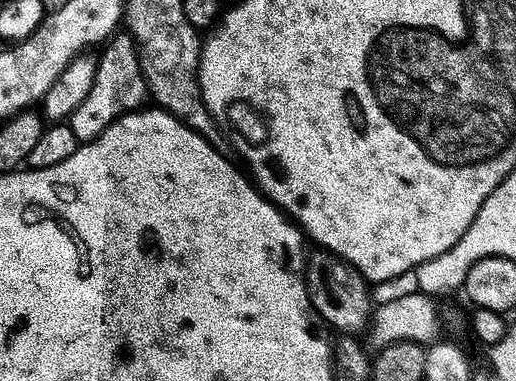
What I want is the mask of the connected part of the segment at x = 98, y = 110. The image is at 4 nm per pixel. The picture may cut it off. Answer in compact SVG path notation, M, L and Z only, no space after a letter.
M129 37L118 38L111 38L105 44L106 52L98 59L98 72L92 91L85 98L84 105L80 105L80 109L76 109L68 120L68 125L72 133L76 133L79 144L100 138L117 119L123 119L125 115L132 115L147 106L148 88L140 65L138 46Z

